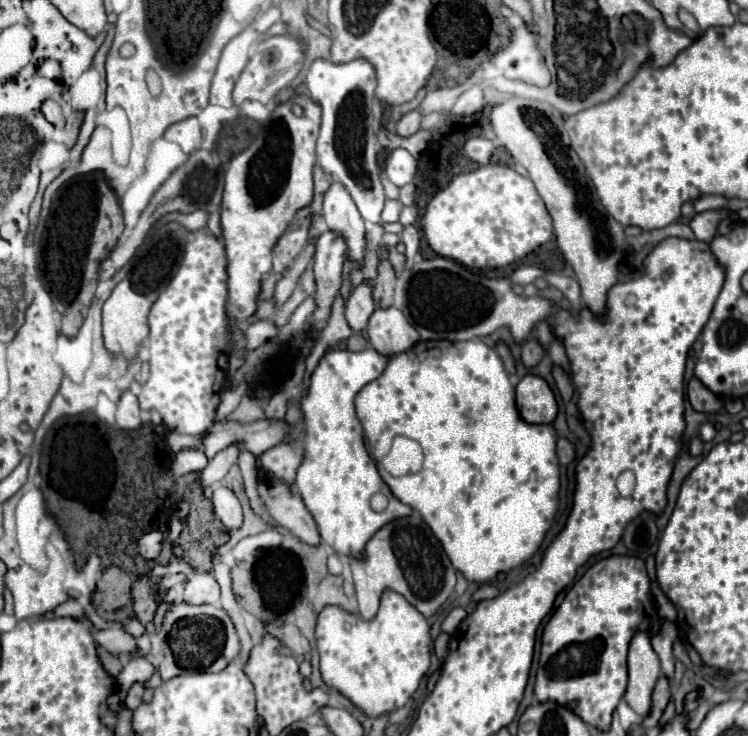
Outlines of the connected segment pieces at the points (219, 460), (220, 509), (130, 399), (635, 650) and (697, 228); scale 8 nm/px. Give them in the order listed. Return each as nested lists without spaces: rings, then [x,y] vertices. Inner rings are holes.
[[[229,446],[229,448],[217,452],[215,458],[211,458],[209,464],[201,470],[201,486],[207,488],[207,486],[223,480],[225,474],[229,472],[231,464],[237,462],[237,454],[239,454],[237,446]]]
[[[219,486],[213,490],[211,500],[213,500],[213,508],[217,510],[217,516],[223,520],[227,530],[235,530],[241,526],[243,512],[241,512],[241,504],[239,504],[237,496],[233,494],[233,490]]]
[[[125,390],[121,394],[121,400],[117,402],[117,426],[123,430],[135,430],[141,426],[141,408],[137,402],[137,396],[131,390]]]
[[[645,632],[633,636],[627,657],[628,684],[623,698],[639,716],[647,716],[651,710],[653,686],[661,676],[661,666],[651,648],[651,638]]]
[[[713,210],[713,212],[701,212],[701,214],[695,214],[689,222],[691,230],[695,232],[695,238],[699,242],[711,242],[715,238],[715,226],[727,218],[729,210]]]

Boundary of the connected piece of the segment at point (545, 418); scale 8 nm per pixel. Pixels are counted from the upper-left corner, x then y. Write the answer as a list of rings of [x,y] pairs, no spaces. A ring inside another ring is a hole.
[[[535,374],[523,376],[517,384],[517,408],[529,424],[551,424],[557,416],[557,402],[549,384]]]

